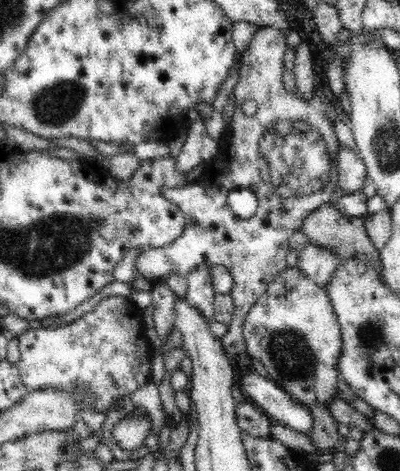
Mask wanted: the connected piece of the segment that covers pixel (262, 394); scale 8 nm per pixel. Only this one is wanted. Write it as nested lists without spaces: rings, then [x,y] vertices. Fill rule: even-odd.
[[[257,372],[241,375],[236,381],[239,381],[245,398],[252,401],[274,423],[288,425],[308,435],[314,422],[311,412],[291,399],[275,381]]]

